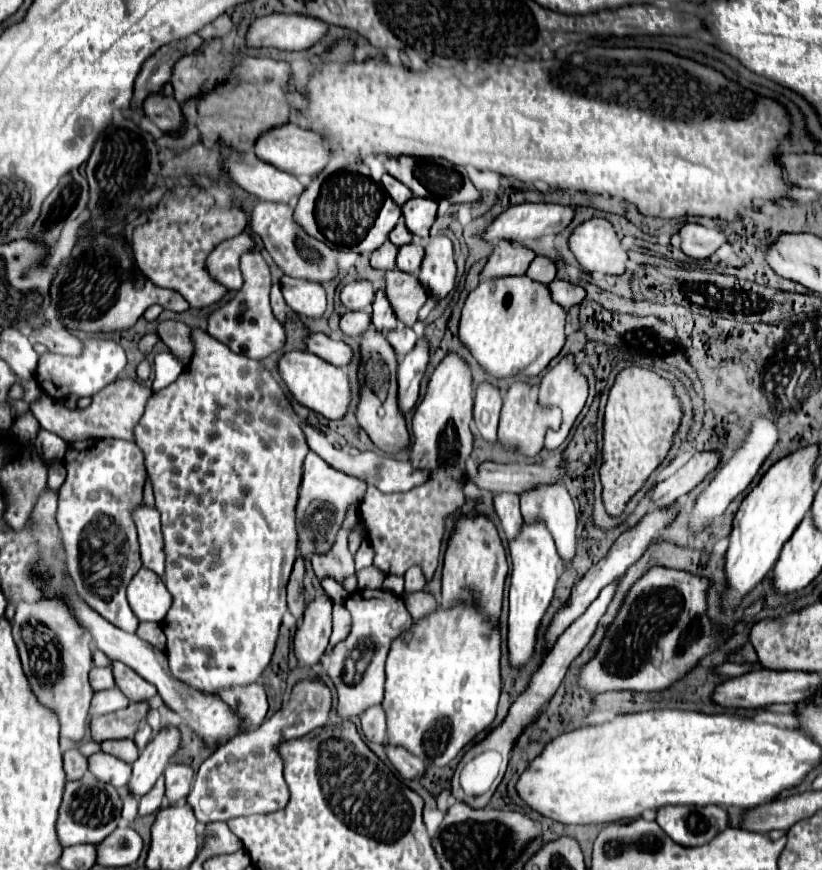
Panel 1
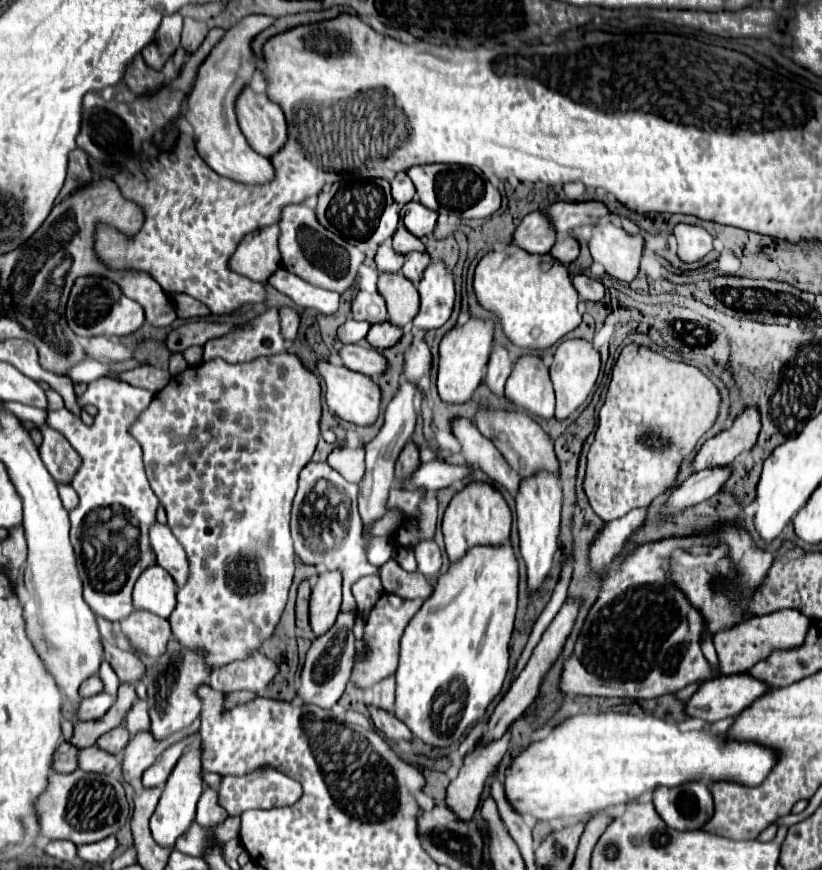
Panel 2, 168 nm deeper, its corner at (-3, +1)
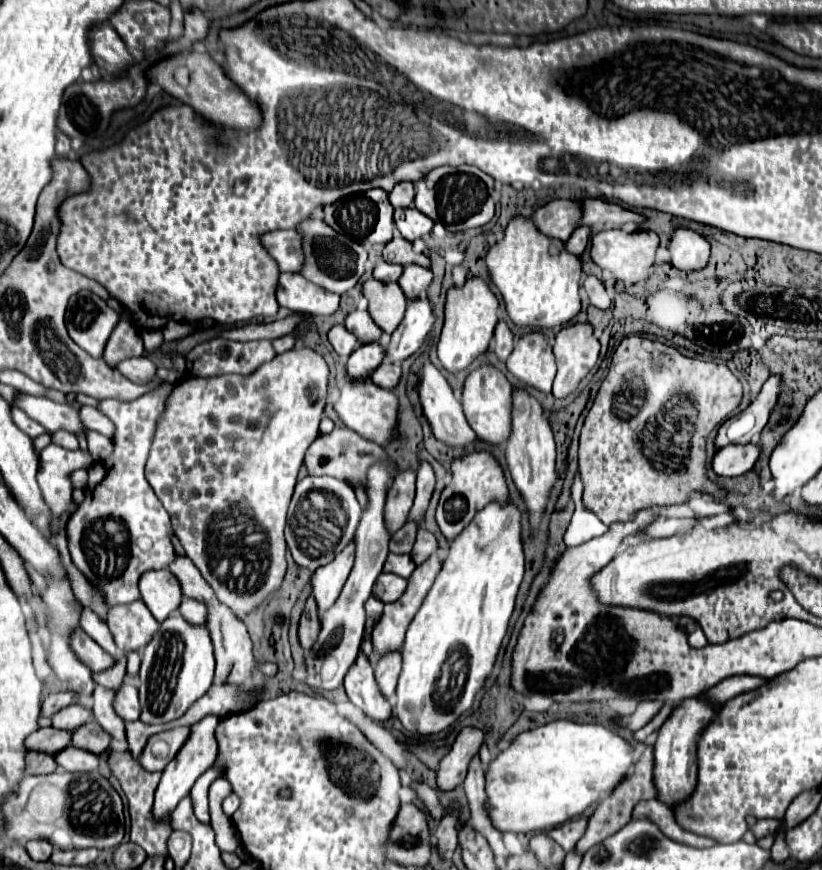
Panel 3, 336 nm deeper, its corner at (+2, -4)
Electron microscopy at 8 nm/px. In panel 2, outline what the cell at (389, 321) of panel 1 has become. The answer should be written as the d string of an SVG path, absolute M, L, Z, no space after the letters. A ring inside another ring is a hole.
M386 321L380 325L372 325L366 335L366 341L374 349L388 349L388 347L394 347L400 341L400 337L402 337L402 329Z

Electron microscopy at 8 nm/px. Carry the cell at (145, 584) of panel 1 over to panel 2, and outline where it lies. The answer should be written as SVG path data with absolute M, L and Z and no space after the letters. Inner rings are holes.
M152 565L136 581L134 607L168 619L176 607L176 591L174 579L160 565Z

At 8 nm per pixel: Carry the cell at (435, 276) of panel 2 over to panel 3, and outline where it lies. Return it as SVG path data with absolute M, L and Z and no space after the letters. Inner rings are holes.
M415 298L407 304L405 318L401 320L399 328L391 334L387 344L387 356L391 362L403 362L413 352L419 350L425 336L431 332L435 324L435 312L429 298Z

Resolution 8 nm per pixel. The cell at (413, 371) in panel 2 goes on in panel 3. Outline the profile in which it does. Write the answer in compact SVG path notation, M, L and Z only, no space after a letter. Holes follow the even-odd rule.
M423 364L423 368L417 372L419 376L419 384L417 384L417 394L419 394L419 400L421 400L421 406L423 406L423 414L425 418L429 420L429 426L435 434L435 438L439 442L443 442L445 446L449 448L469 448L471 444L479 442L479 438L475 436L475 432L471 430L465 414L463 414L463 408L461 408L461 402L455 400L453 396L453 390L451 386L447 384L447 380L443 378L443 374L431 364Z

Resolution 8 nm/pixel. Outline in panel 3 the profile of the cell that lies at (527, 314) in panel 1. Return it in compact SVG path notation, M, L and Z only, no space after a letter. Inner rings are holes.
M513 218L505 228L505 236L501 242L489 248L485 256L485 264L491 276L493 286L501 292L509 320L519 328L537 328L547 330L555 326L569 324L579 312L579 282L581 282L581 264L579 258L565 252L563 242L545 238L541 232L535 230L531 220Z

